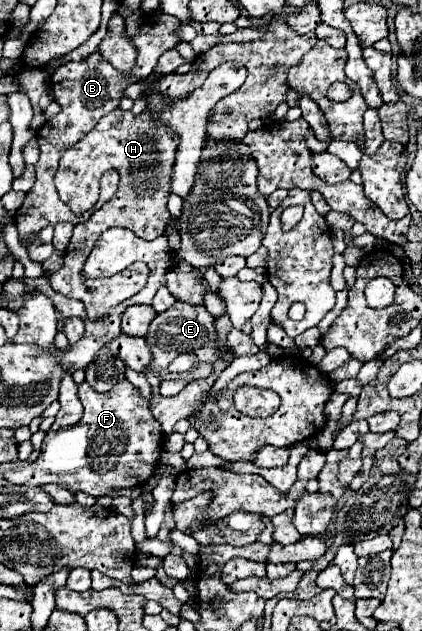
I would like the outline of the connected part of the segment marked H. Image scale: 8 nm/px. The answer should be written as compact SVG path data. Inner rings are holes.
M115 108L113 112L105 114L91 132L87 132L77 144L75 152L71 156L87 156L87 160L79 160L79 164L103 164L107 168L119 170L119 190L117 194L101 208L97 210L87 222L77 224L73 230L73 238L65 250L65 264L61 270L43 276L49 280L51 288L55 292L81 300L87 308L87 316L93 320L95 316L107 312L109 308L115 308L123 300L135 296L141 292L147 284L147 280L93 280L83 276L83 266L87 256L91 254L91 248L95 246L97 238L113 228L127 228L133 230L135 236L143 240L155 240L161 236L171 220L171 214L167 210L167 196L171 194L171 170L175 164L175 152L179 146L179 136L171 132L167 126L159 122L151 110L143 110L139 116L135 116L131 110ZM79 148L87 148L87 152L79 152Z

